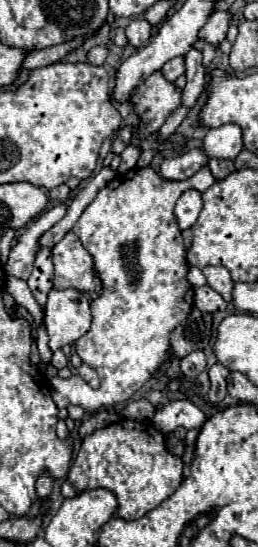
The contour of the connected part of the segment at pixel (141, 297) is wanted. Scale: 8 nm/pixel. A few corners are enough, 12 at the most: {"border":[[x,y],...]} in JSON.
{"border":[[117,174],[73,232],[103,292],[75,342],[101,388],[51,378],[57,408],[127,402],[193,310],[173,208],[205,192]]}

